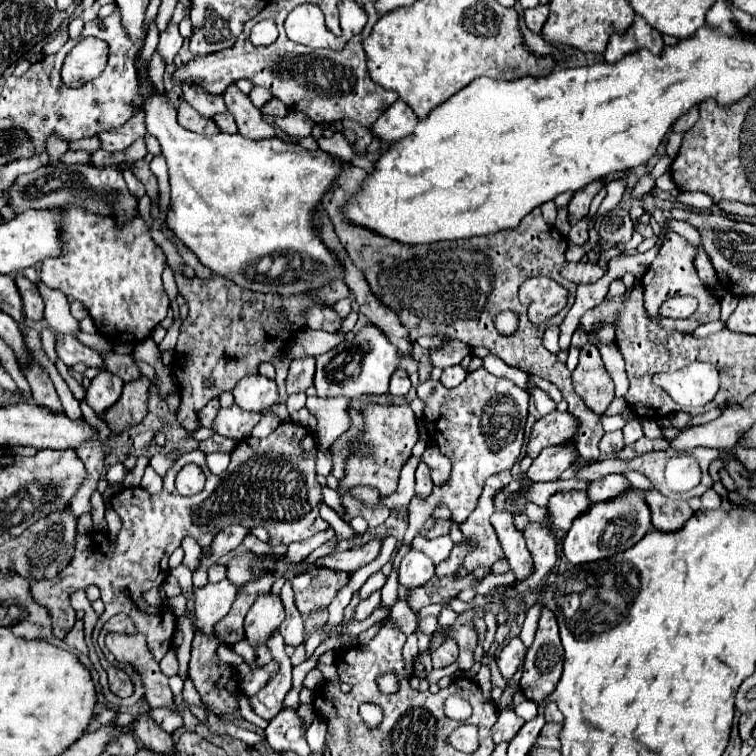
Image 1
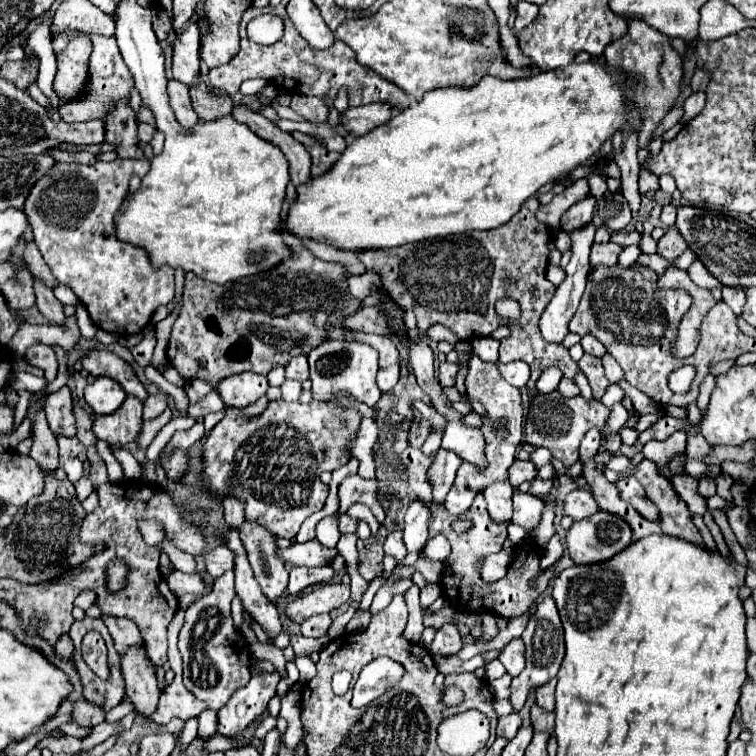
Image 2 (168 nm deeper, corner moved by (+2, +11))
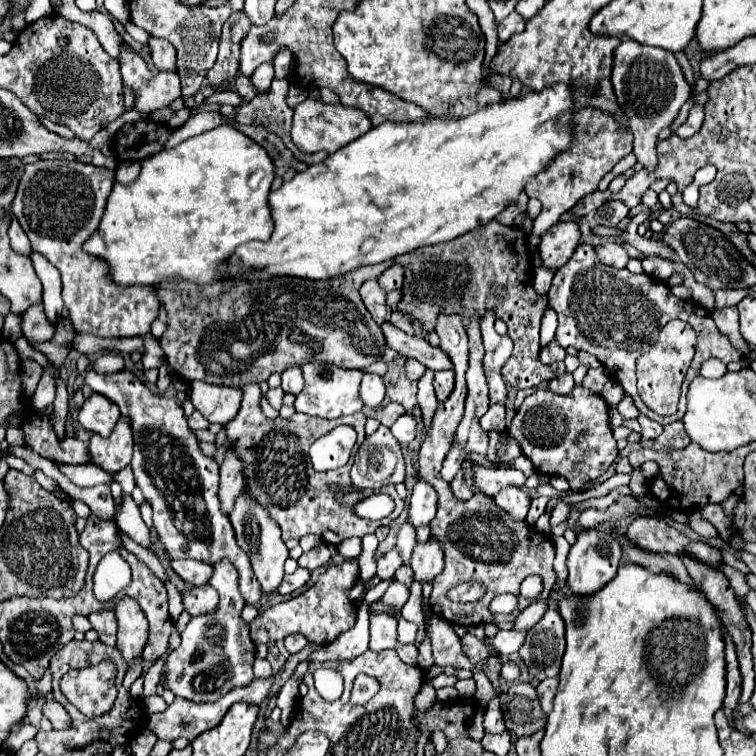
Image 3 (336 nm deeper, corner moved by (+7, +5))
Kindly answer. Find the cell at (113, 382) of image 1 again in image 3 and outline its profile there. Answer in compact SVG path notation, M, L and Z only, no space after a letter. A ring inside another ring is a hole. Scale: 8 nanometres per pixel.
M95 392L83 402L83 406L77 414L77 420L79 420L81 428L107 436L115 428L119 416L121 416L119 408L109 398L103 398L103 394Z

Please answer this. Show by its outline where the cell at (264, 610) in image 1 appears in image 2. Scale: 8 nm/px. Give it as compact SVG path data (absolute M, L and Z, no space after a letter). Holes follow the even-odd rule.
M248 520L240 526L240 538L248 552L254 576L270 602L278 600L288 586L288 570L284 560L276 556L276 536L260 524L250 524Z

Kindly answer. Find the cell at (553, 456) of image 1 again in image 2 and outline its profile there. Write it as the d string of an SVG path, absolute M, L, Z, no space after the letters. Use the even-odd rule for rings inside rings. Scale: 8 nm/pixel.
M516 460L512 464L512 468L508 468L508 482L514 488L518 488L522 482L534 480L534 478L536 478L536 468L534 468L534 464L530 460L524 460L524 462Z

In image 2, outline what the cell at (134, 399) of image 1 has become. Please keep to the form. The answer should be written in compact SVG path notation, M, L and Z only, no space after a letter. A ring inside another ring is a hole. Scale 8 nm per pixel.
M128 396L126 402L108 416L96 416L92 432L98 440L110 444L110 448L122 448L136 440L142 430L142 402Z

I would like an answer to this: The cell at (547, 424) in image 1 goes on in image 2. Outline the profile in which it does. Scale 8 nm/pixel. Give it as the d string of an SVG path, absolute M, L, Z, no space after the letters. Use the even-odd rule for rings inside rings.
M558 390L550 392L550 394L538 394L534 396L528 416L526 416L526 426L524 426L524 440L536 448L548 448L552 452L554 458L558 458L566 468L570 468L576 460L578 460L578 448L580 442L584 438L584 434L590 428L598 428L606 446L608 454L616 454L622 440L620 434L608 434L604 430L606 426L606 418L608 418L608 408L596 400L596 398L582 398L582 396L574 396L574 398L564 398Z

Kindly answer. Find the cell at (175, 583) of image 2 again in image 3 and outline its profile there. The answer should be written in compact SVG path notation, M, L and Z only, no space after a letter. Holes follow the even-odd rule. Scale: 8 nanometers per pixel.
M209 584L183 592L183 606L191 616L199 616L199 614L207 614L207 612L215 610L217 602L219 602L219 598Z

